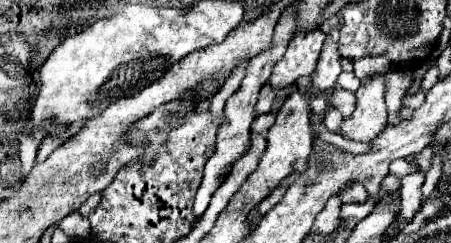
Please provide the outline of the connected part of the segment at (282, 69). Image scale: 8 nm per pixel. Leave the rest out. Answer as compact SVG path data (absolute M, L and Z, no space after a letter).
M316 29L306 37L292 37L292 45L288 45L284 57L274 65L268 83L272 89L284 89L292 85L302 75L312 75L316 69L318 55L322 51L326 35Z

